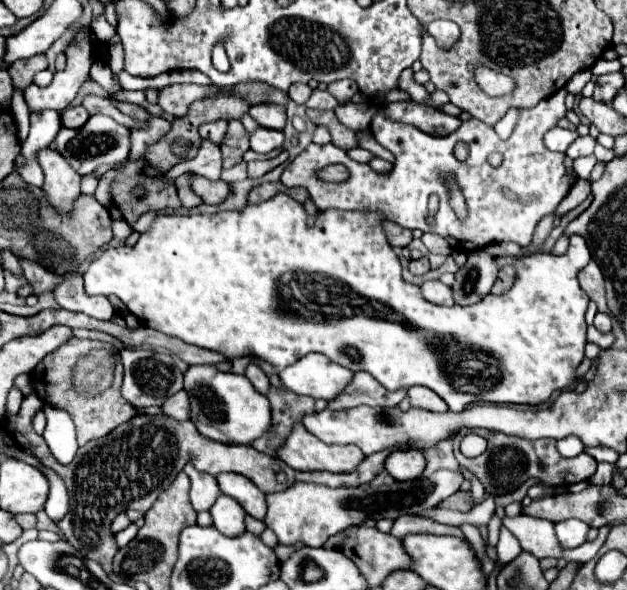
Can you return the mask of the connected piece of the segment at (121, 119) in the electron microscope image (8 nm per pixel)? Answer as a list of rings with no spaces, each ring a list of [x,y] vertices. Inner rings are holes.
[[[85,96],[85,100],[81,102],[85,106],[85,110],[89,114],[105,114],[111,116],[115,122],[127,126],[127,128],[137,128],[137,126],[147,126],[147,122],[137,122],[125,114],[121,114],[107,98],[99,98],[99,96]]]

